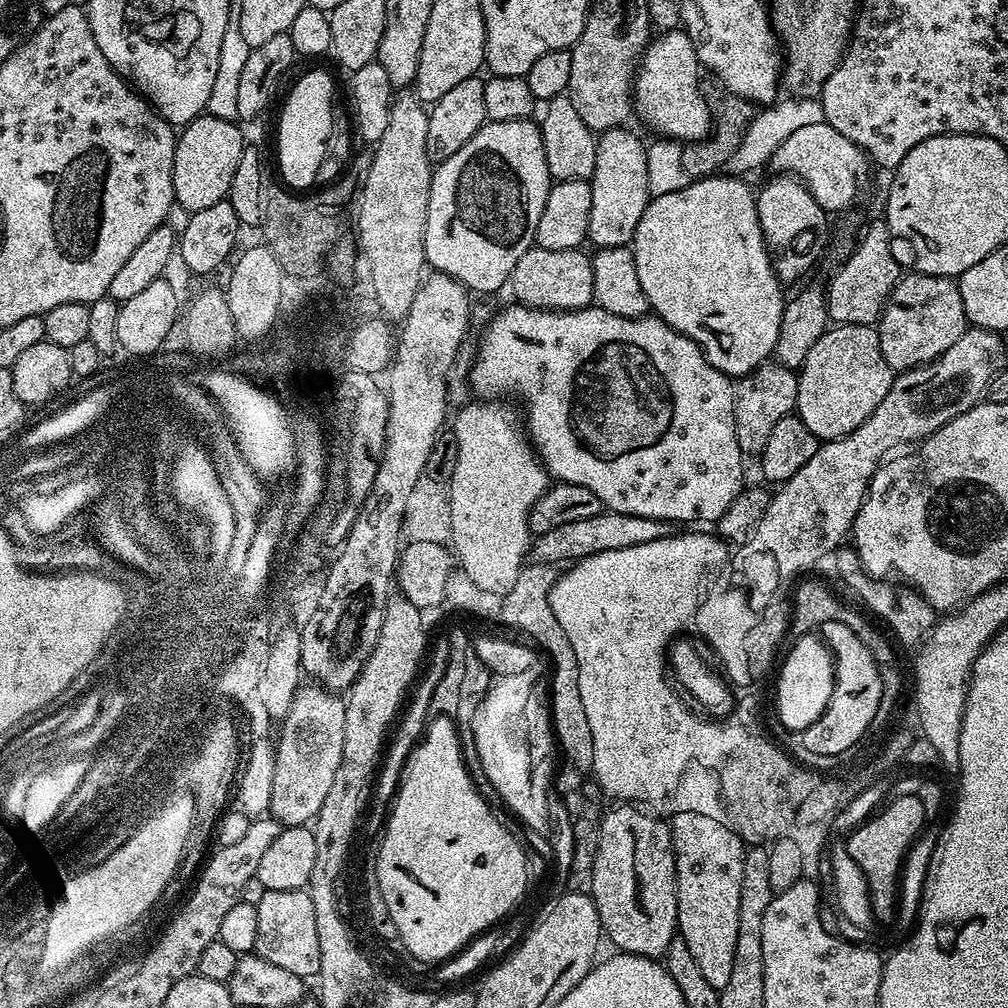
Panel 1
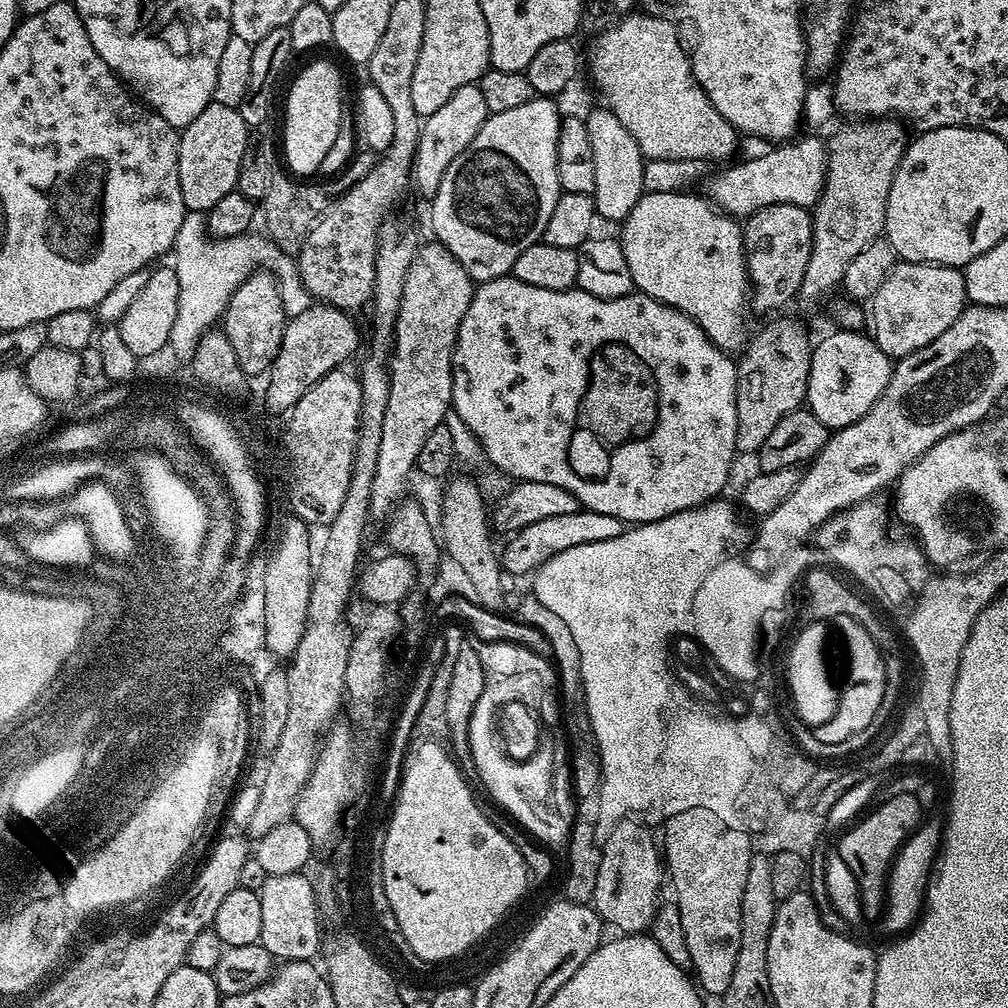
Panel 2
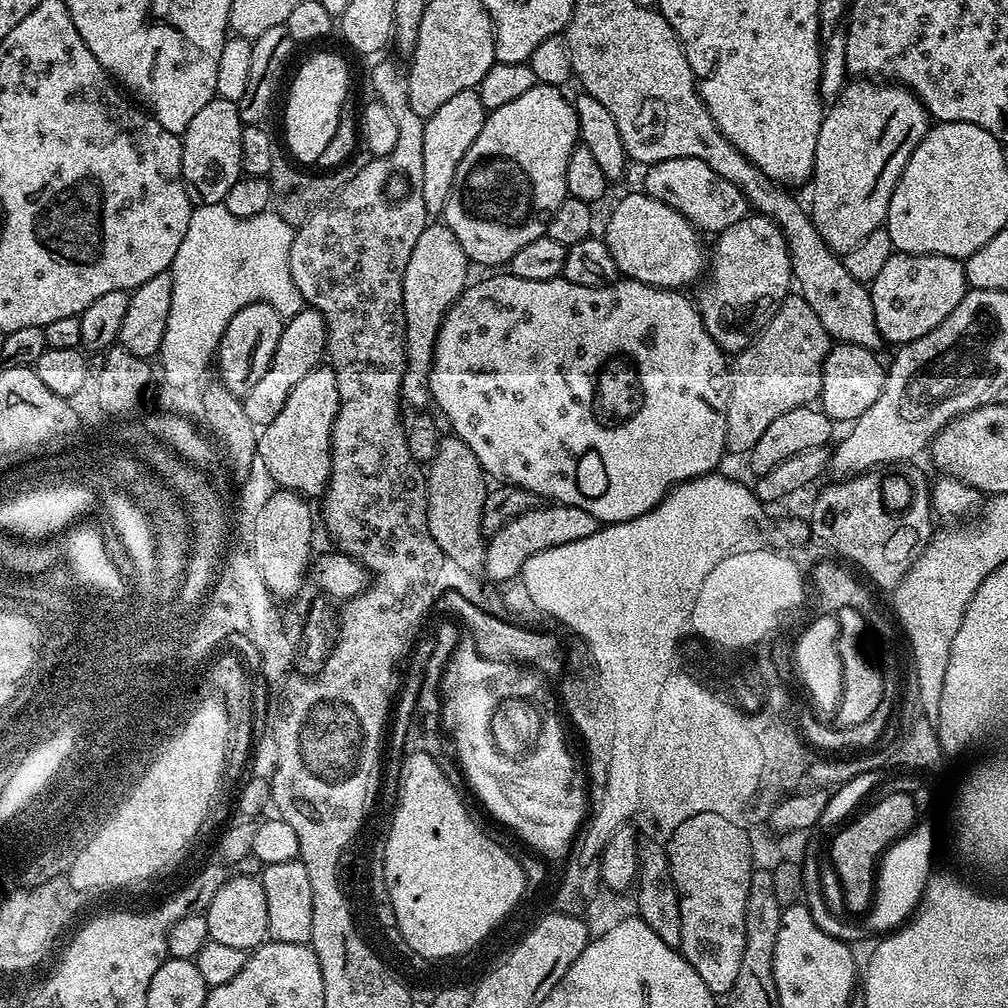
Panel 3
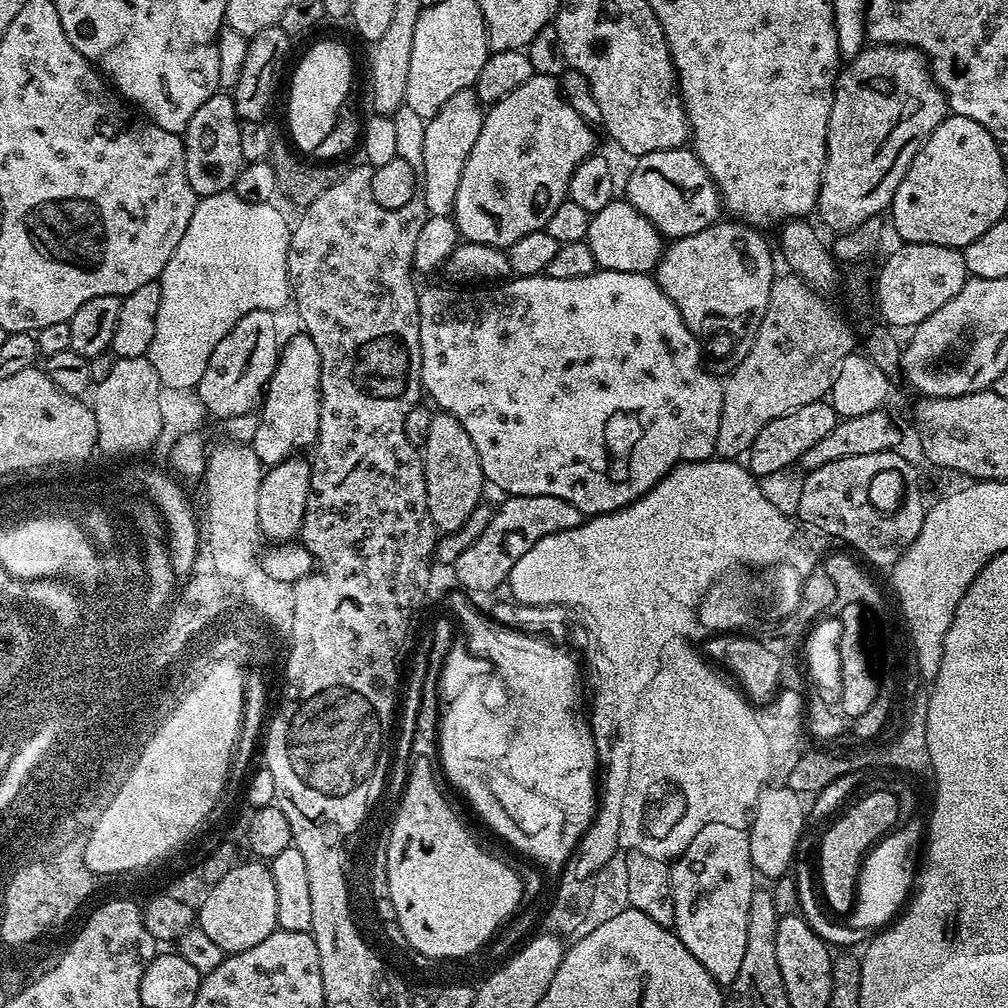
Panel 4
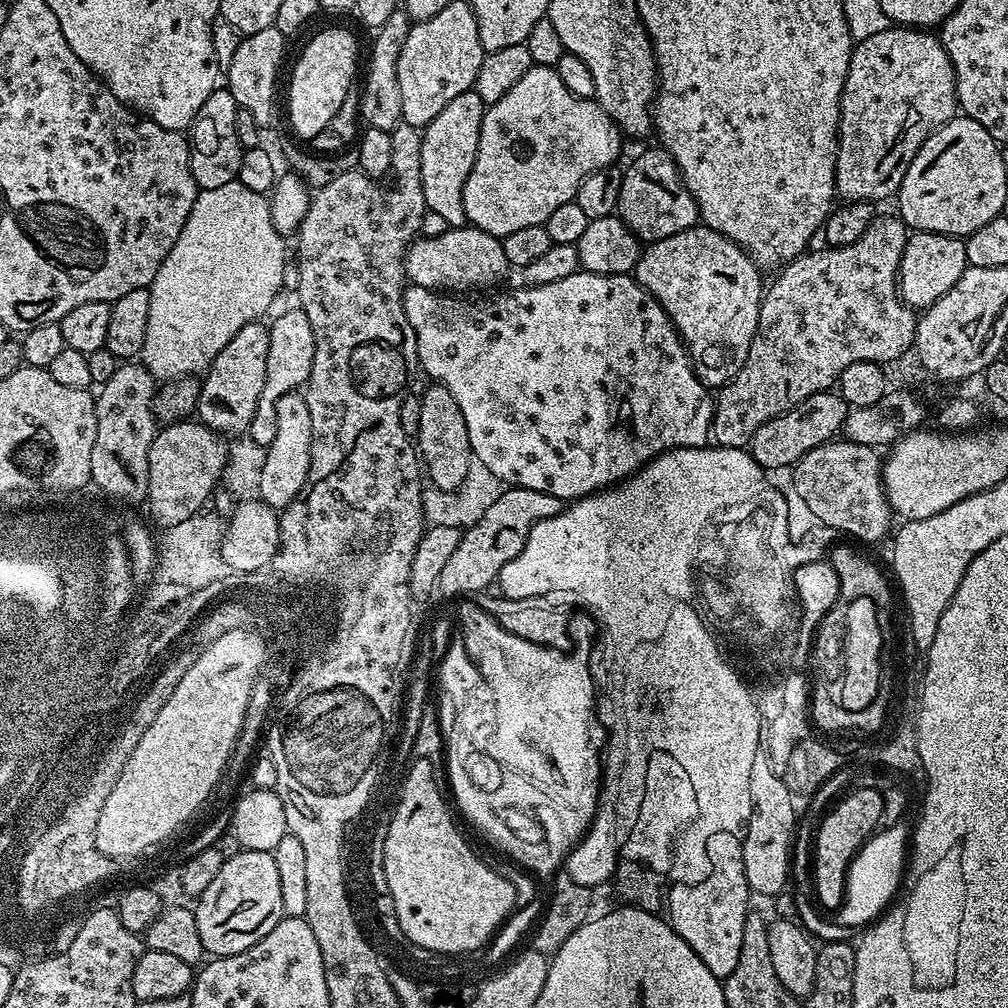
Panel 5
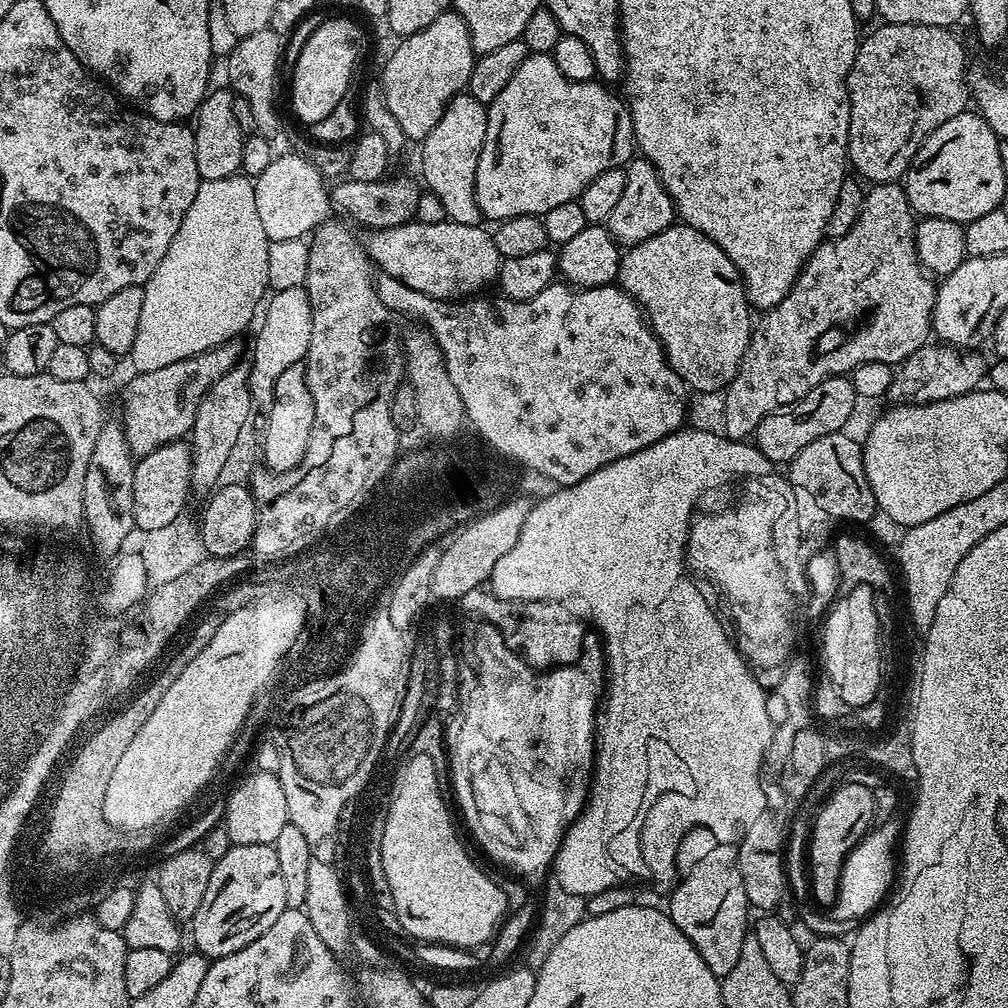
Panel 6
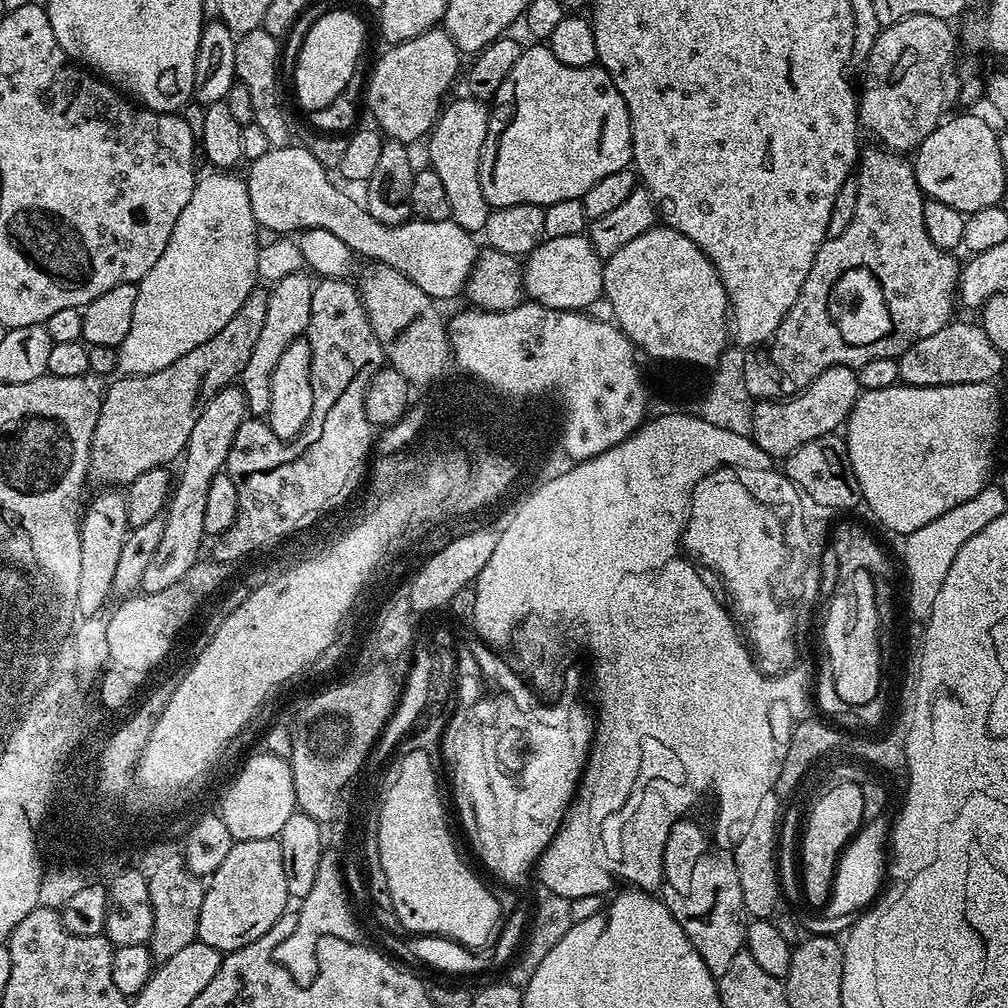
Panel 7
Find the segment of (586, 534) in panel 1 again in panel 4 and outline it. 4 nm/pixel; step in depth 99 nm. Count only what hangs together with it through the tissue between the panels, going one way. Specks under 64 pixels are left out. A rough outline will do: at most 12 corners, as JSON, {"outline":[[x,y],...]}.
{"outline":[[508,496],[456,560],[494,590],[542,538],[586,517],[566,498]]}

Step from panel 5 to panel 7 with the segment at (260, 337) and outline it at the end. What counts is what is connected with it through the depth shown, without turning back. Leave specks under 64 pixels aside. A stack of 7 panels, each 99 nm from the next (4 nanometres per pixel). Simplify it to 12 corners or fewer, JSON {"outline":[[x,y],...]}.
{"outline":[[239,386],[198,414],[163,513],[145,593],[201,559],[211,480],[249,415]]}

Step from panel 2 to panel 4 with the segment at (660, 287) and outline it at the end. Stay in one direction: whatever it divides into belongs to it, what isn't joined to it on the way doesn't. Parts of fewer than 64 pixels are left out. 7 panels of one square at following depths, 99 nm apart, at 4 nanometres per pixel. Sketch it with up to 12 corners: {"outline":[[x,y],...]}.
{"outline":[[627,198],[591,213],[597,269],[646,273],[660,231]]}

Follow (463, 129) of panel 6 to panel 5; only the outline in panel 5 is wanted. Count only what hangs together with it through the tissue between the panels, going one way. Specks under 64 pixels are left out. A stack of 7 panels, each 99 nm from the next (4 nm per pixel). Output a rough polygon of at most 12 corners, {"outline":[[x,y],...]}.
{"outline":[[458,94],[422,130],[424,207],[468,224],[486,105]]}

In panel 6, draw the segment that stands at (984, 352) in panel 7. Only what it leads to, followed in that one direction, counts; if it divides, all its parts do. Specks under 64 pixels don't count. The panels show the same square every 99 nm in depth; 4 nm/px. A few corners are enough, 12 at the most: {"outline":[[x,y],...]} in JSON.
{"outline":[[929,342],[895,365],[889,405],[975,392],[976,350]]}

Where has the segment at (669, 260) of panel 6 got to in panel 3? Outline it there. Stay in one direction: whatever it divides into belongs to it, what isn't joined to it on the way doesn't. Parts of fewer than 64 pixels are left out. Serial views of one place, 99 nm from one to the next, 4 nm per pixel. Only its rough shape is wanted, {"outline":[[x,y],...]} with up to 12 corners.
{"outline":[[749,214],[719,233],[698,299],[739,354],[794,284],[784,231]]}

